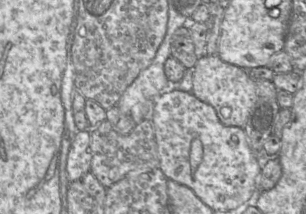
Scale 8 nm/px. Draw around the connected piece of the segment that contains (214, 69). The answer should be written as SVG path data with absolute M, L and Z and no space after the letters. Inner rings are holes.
M218 55L199 57L193 68L192 94L202 102L211 105L219 121L225 126L244 128L259 96L253 78L235 65L222 61Z

